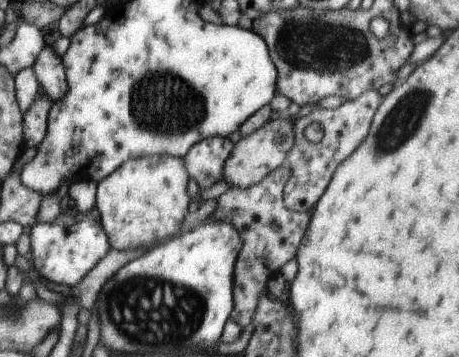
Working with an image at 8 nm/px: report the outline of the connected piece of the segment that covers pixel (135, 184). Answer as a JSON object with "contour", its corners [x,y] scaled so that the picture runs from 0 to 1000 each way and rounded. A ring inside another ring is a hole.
{"contour":[[[375,434],[279,445],[235,499],[211,513],[207,569],[237,683],[257,703],[342,686],[375,667],[410,602],[412,490],[397,443]]]}

